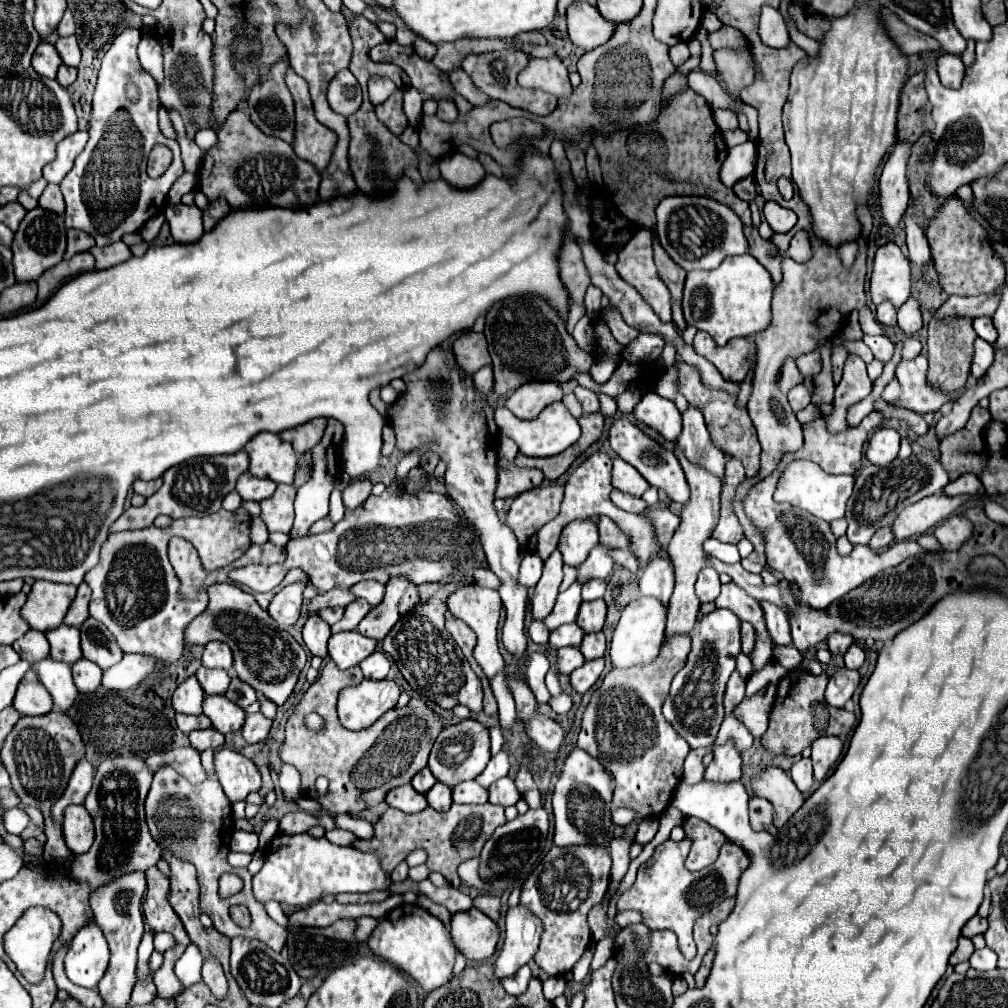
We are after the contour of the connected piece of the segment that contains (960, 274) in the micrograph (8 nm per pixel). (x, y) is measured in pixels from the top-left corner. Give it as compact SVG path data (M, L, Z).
M952 198L936 208L934 218L926 228L926 236L930 242L932 262L940 274L940 286L948 294L958 296L978 296L992 294L996 288L1004 284L1004 262L992 248L992 238L986 228L970 216L962 200Z

